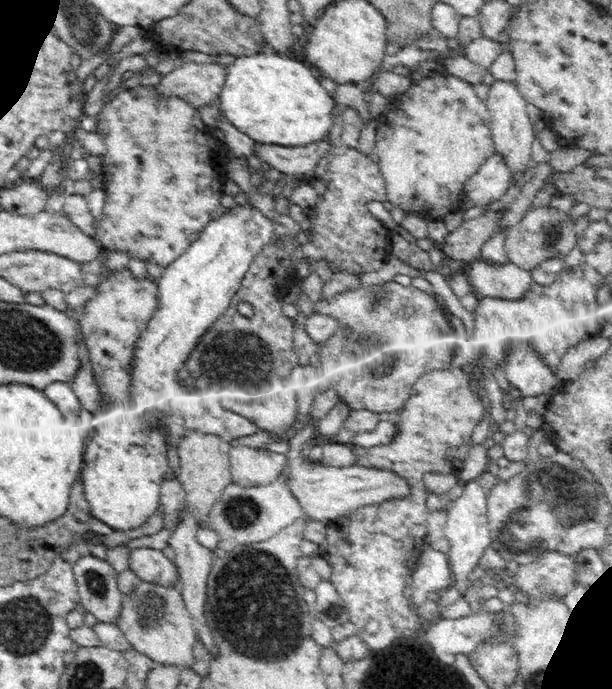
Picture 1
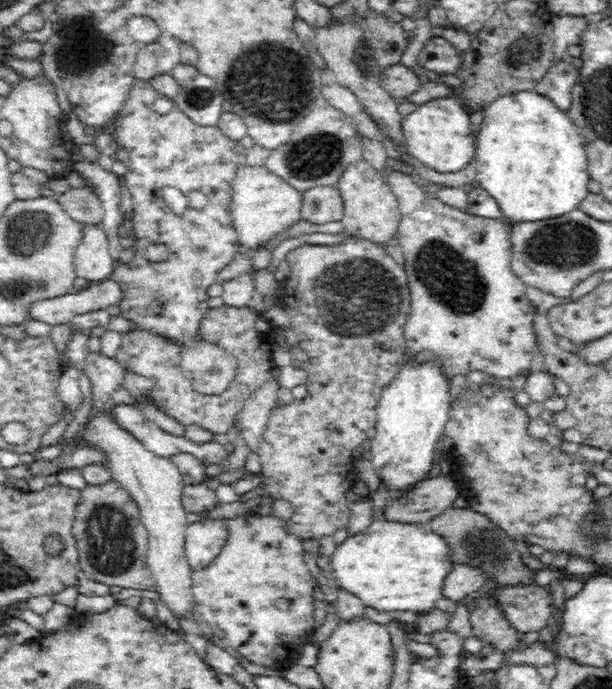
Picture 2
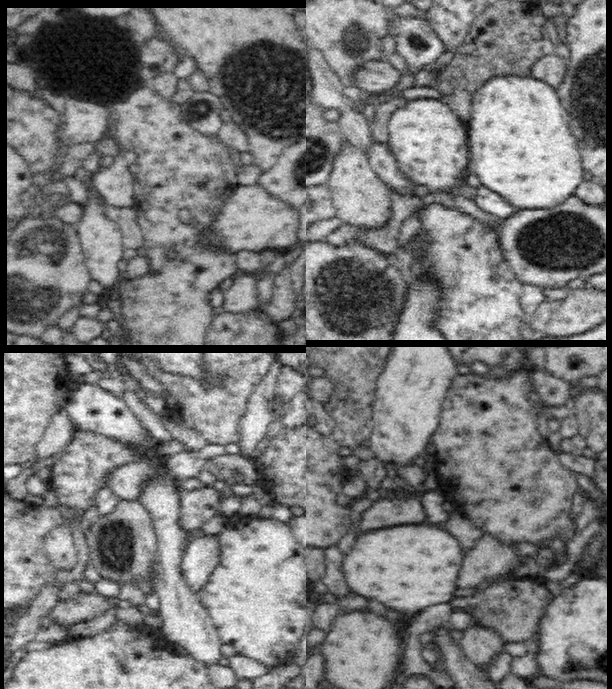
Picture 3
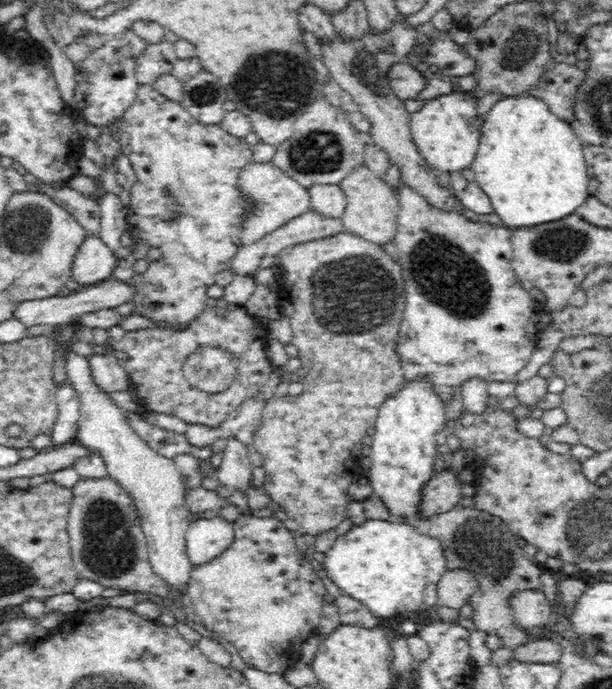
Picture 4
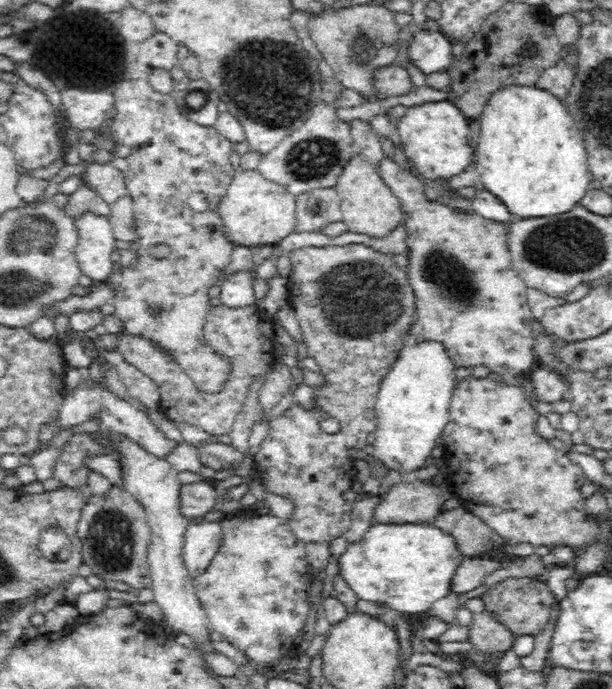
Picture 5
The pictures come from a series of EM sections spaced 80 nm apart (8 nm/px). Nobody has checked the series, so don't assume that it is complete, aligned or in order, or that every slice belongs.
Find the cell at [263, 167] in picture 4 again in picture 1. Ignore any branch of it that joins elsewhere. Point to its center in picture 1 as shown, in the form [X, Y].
[325, 493]

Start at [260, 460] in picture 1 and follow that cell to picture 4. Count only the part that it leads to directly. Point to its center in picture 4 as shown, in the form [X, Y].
[328, 200]

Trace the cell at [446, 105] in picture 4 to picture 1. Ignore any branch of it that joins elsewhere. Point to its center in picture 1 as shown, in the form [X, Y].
[125, 464]

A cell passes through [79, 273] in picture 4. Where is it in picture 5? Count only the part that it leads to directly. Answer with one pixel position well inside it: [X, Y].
[96, 239]

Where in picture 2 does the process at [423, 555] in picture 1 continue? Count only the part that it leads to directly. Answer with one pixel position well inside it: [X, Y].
[109, 187]

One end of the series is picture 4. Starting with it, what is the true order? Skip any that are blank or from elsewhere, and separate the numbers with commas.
4, 2, 5, 3, 1

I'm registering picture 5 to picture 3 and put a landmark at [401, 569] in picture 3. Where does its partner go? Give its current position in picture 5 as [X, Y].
[406, 567]

